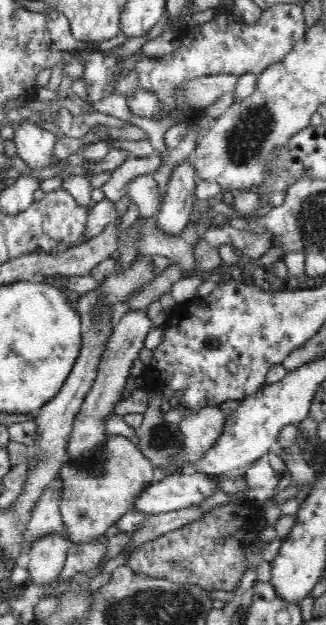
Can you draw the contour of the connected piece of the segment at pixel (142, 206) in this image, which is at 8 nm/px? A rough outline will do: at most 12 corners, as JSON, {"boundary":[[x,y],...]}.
{"boundary":[[152,173],[126,184],[126,195],[149,218],[163,204]]}

